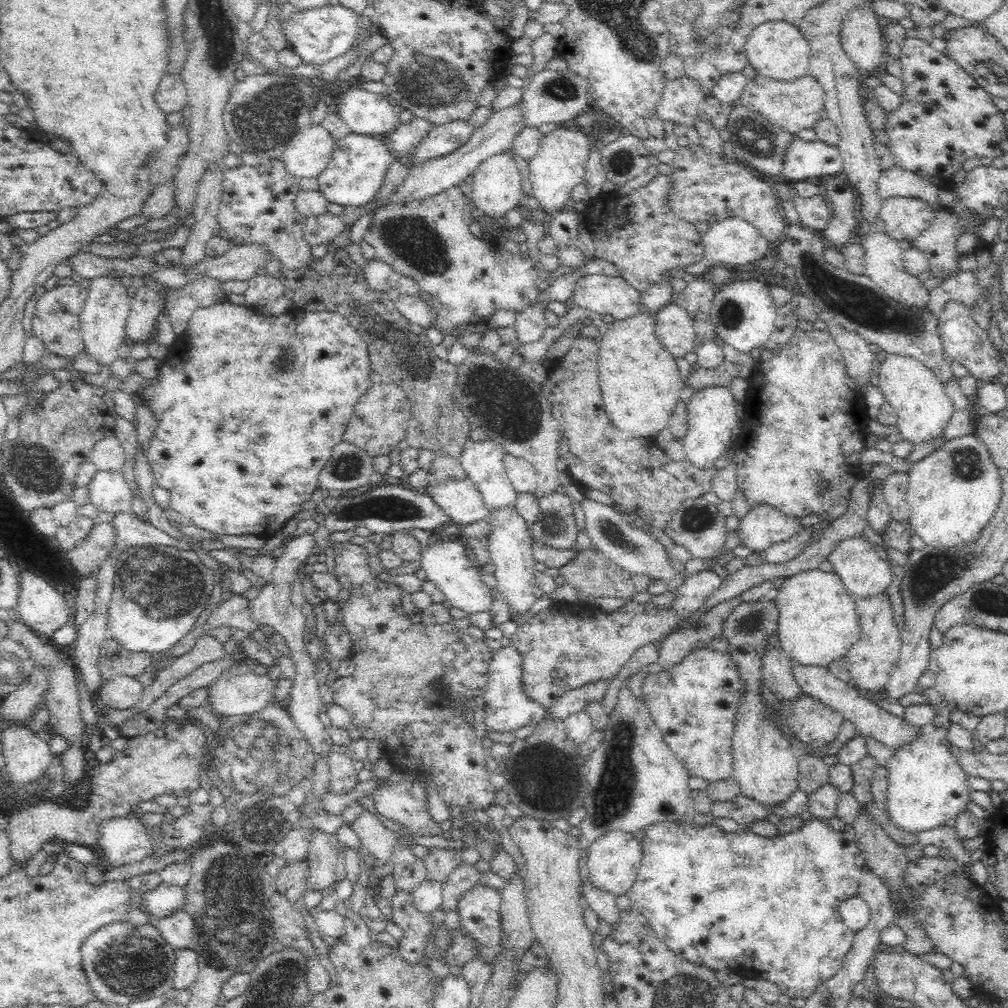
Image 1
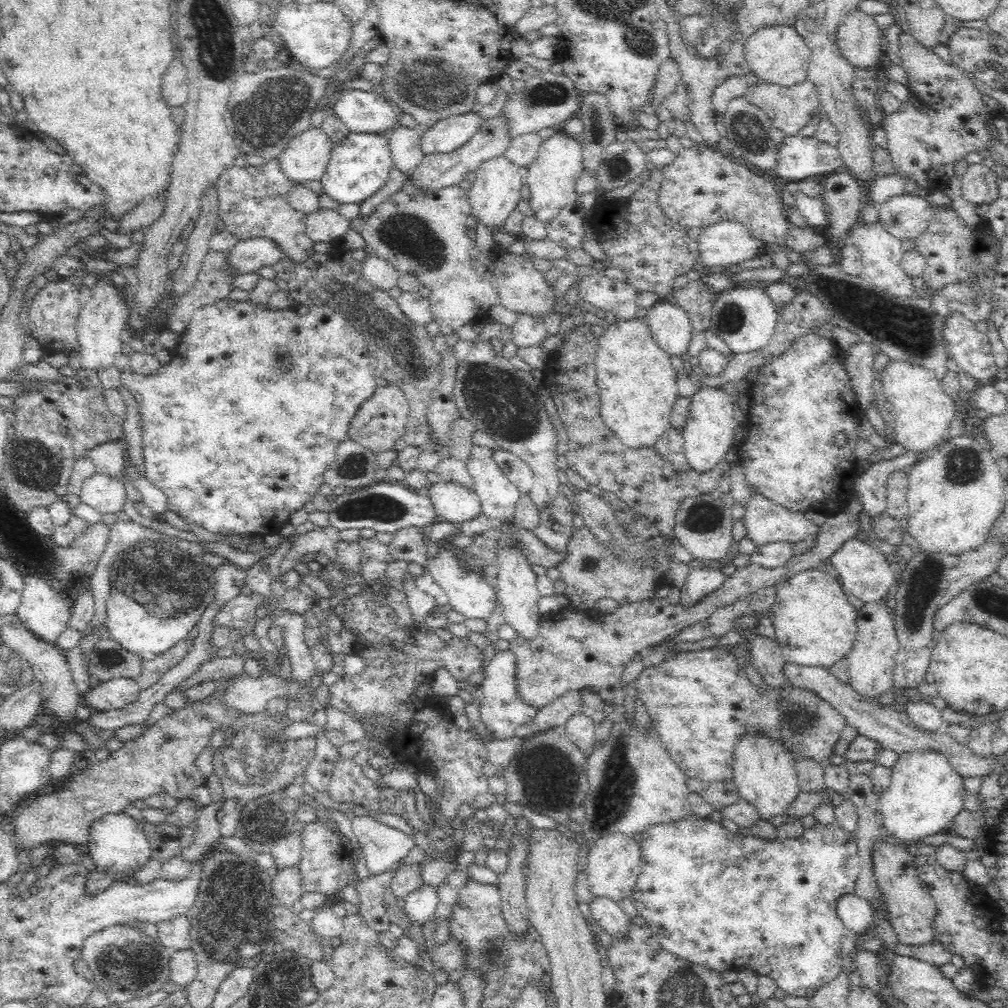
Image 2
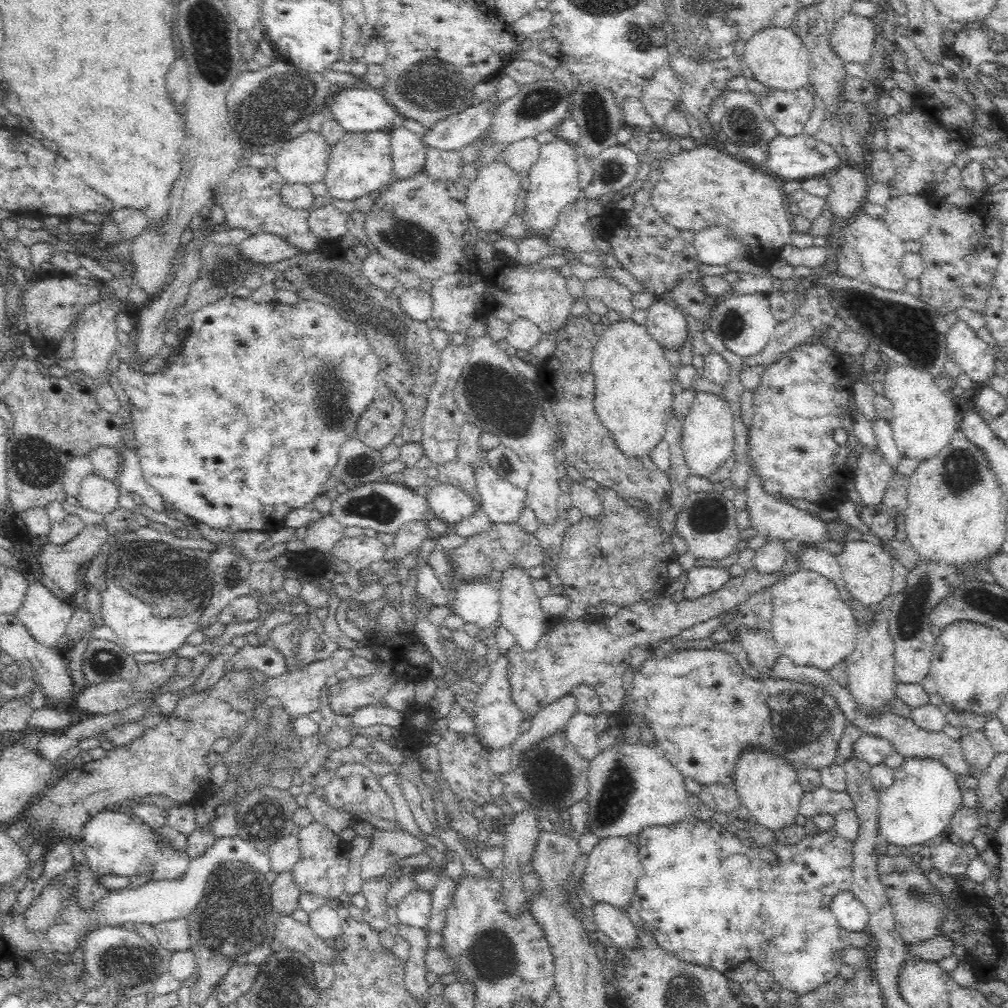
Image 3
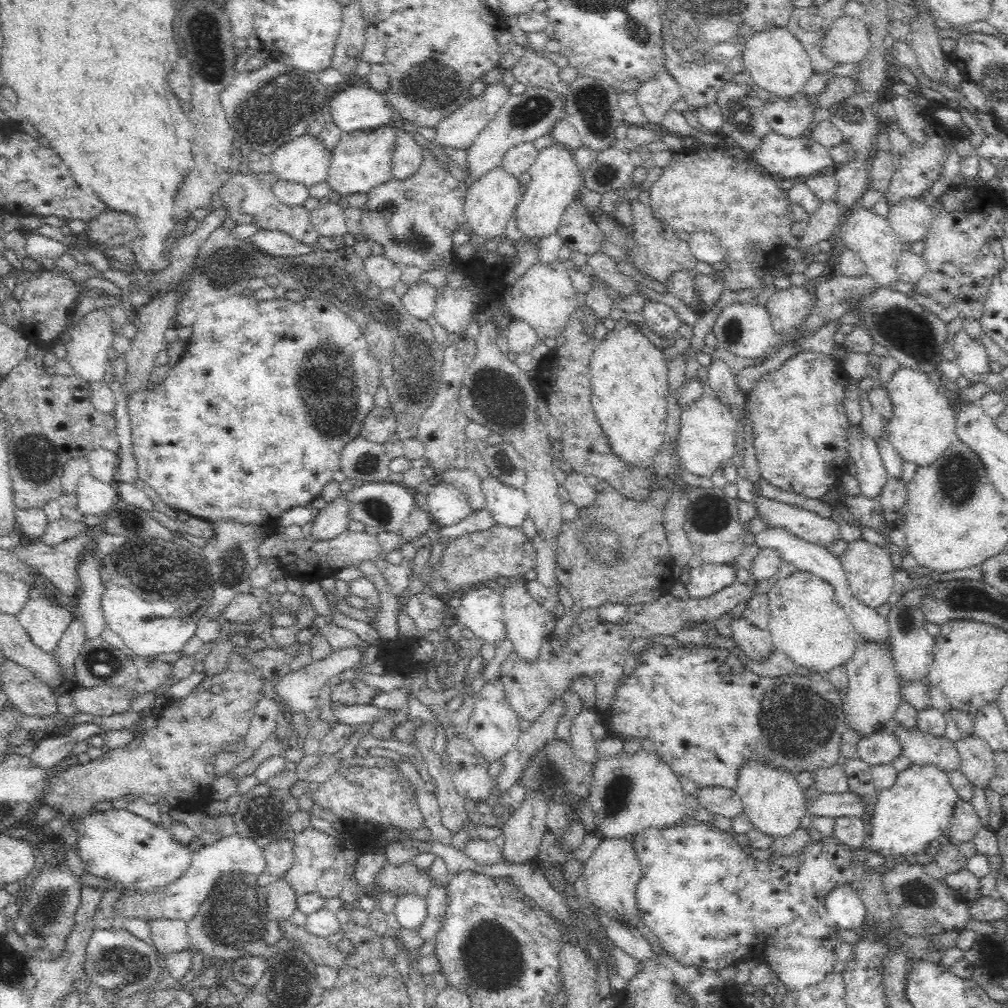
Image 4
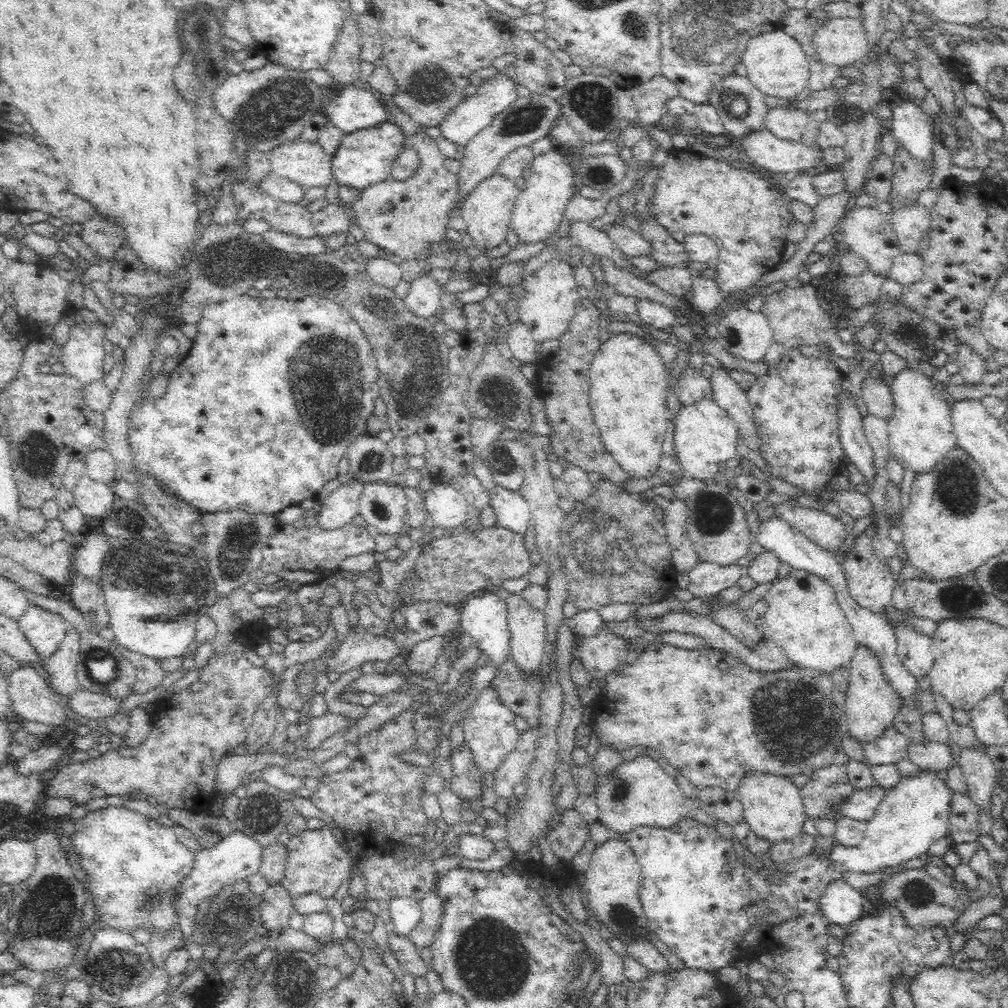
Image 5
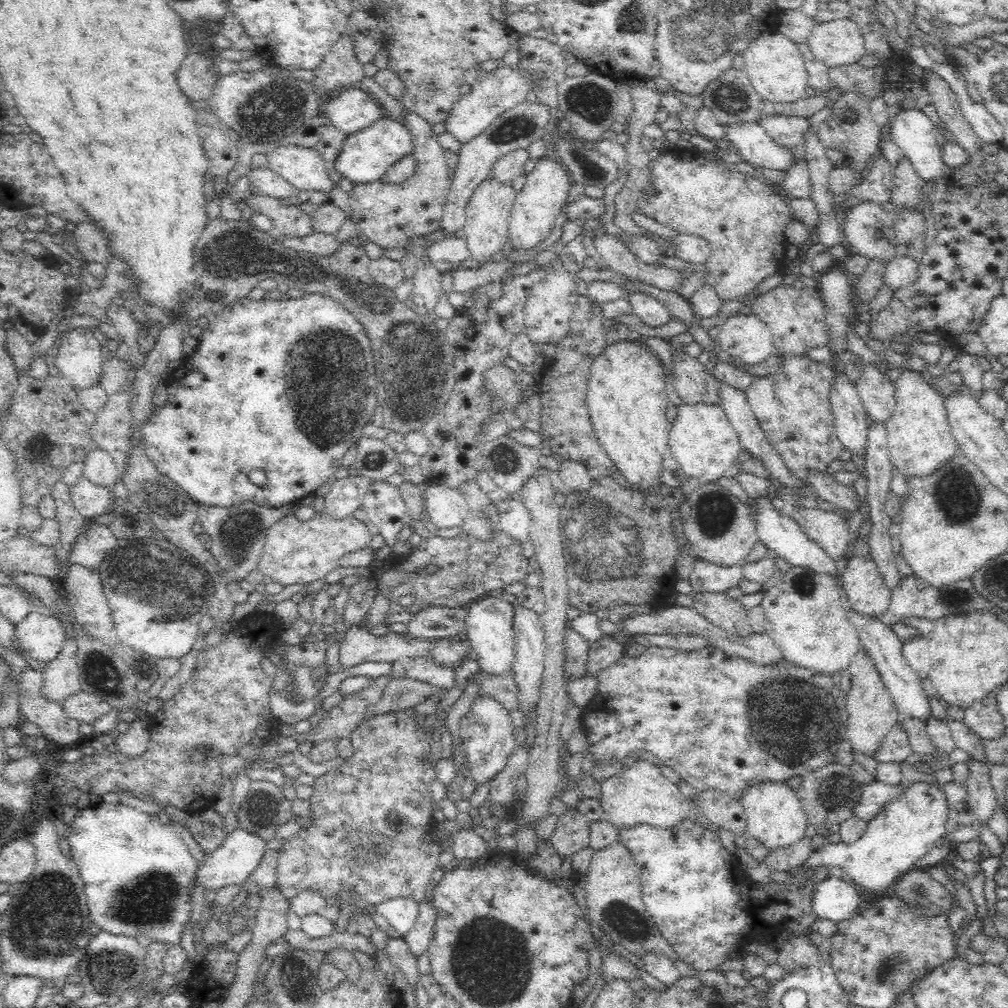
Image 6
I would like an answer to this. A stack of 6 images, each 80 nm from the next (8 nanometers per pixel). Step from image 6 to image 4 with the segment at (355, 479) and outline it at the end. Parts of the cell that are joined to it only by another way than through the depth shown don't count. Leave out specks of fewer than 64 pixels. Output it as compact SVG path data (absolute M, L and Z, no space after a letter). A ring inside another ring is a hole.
M343 493L336 498L327 502L326 506L319 510L314 516L314 525L311 533L322 541L335 538L336 535L342 533L342 530L348 529L348 524L351 521L349 517L349 500L347 494Z

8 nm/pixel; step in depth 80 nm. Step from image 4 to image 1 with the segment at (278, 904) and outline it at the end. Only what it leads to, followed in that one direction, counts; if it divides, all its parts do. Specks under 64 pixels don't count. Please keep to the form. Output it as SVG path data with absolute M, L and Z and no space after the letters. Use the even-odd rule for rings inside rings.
M306 861L293 862L282 867L277 874L276 894L288 903L297 905L308 887L309 870Z

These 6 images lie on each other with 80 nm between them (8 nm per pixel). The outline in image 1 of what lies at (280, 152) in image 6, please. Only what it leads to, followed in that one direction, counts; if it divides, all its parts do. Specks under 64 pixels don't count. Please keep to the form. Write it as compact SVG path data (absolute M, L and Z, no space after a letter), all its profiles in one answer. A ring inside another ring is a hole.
M311 124L292 138L280 159L290 175L299 179L318 178L330 162L335 144L326 128Z

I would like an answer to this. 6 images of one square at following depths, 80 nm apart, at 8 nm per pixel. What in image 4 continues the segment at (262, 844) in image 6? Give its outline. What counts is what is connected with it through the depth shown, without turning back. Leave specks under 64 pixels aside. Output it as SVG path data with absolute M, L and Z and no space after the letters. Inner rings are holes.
M237 832L232 836L221 838L211 845L204 845L193 853L190 868L181 878L168 888L156 894L142 894L142 896L120 896L115 905L118 913L126 917L153 921L161 919L182 920L184 923L192 922L200 910L200 906L211 896L212 890L218 886L220 878L228 874L243 874L250 879L260 875L264 870L263 849L252 839L244 838Z

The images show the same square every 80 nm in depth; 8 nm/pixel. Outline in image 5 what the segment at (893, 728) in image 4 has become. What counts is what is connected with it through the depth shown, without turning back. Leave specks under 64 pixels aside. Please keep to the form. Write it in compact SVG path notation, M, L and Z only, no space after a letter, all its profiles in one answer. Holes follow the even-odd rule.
M926 740L925 743L909 742L909 758L922 771L947 770L956 764L950 747L946 744Z

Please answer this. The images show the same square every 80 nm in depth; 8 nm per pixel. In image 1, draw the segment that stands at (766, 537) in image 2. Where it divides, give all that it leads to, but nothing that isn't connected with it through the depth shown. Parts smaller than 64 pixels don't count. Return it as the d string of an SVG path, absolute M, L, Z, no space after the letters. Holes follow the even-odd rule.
M760 502L760 504L754 504L754 506L741 517L739 530L740 539L742 539L741 544L750 547L754 552L758 552L767 550L772 544L790 540L792 536L810 530L810 527L804 526L795 516L788 516L771 506L771 504Z

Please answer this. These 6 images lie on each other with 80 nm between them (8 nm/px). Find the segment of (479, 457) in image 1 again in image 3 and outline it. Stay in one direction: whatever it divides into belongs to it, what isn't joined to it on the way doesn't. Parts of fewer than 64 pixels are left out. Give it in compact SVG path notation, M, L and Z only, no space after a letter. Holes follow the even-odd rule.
M484 462L475 474L480 500L483 502L481 508L490 517L490 520L496 524L516 523L522 509L527 506L525 491L500 479L500 476L497 476L497 473L490 468L487 462Z

